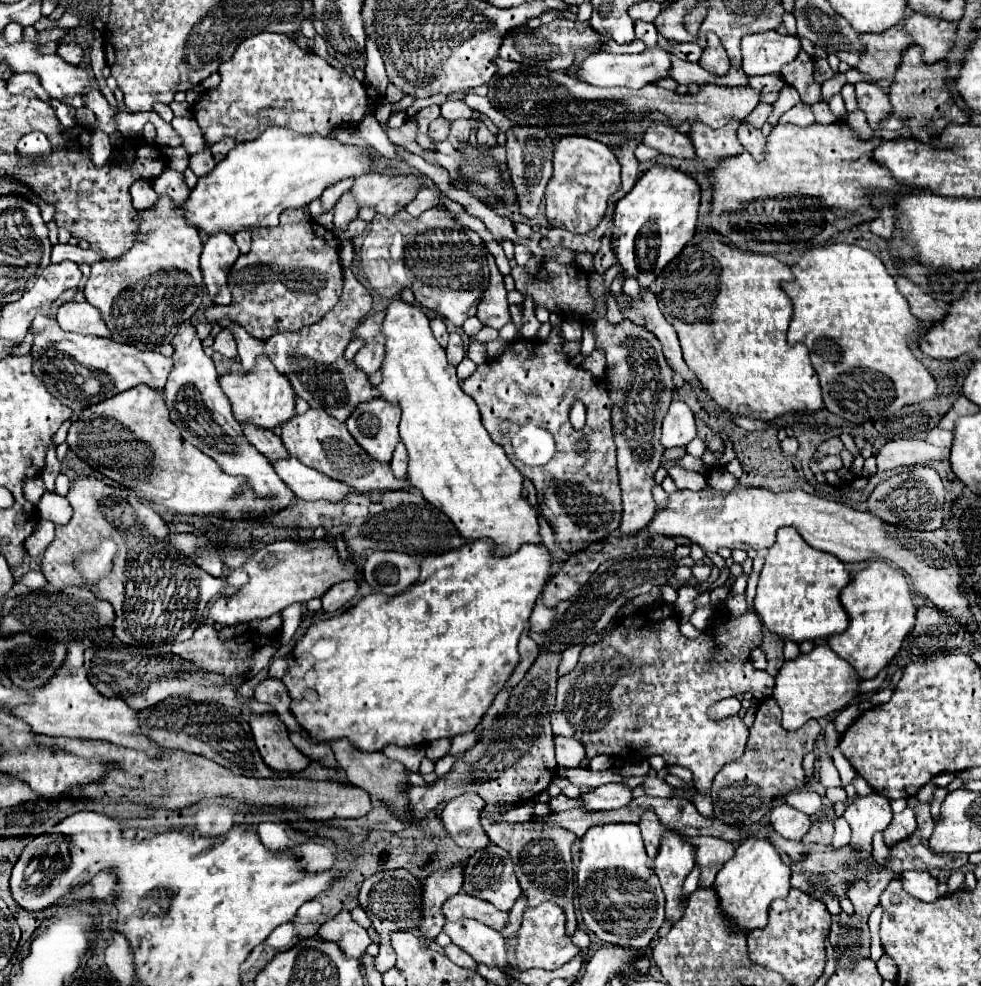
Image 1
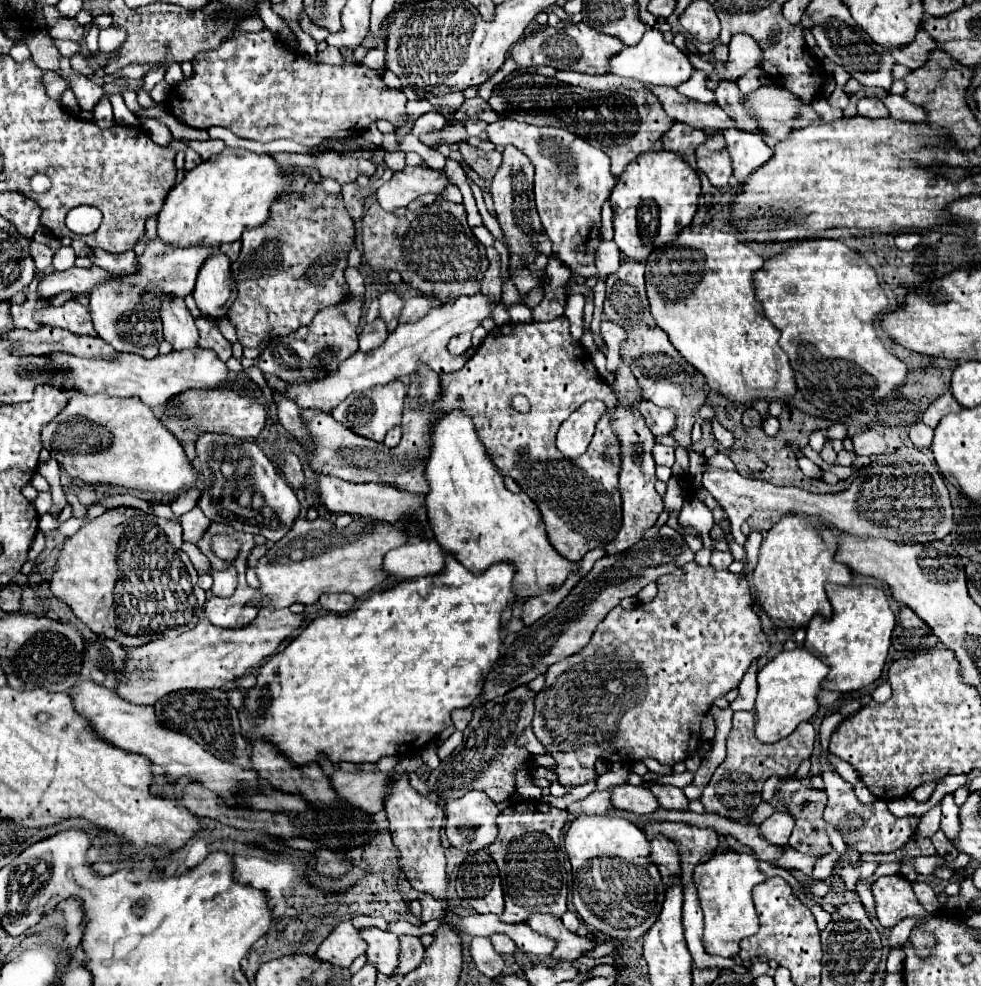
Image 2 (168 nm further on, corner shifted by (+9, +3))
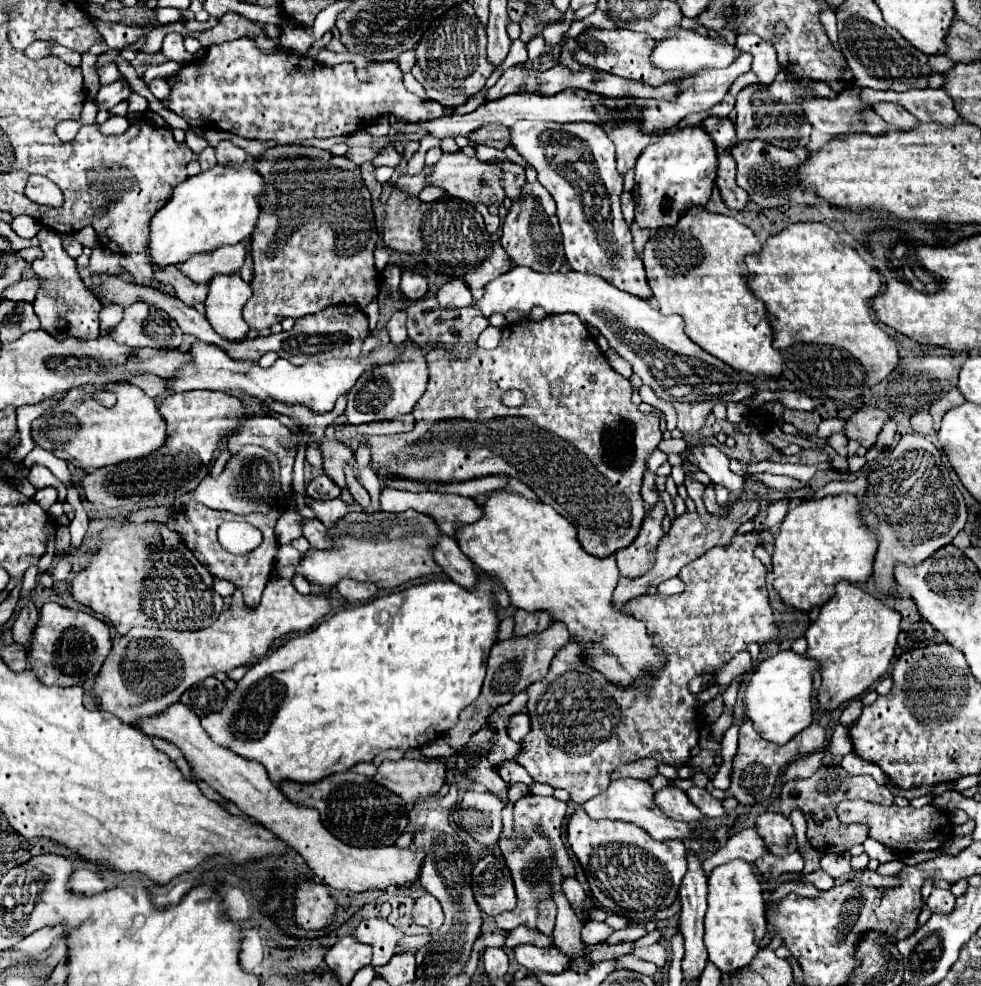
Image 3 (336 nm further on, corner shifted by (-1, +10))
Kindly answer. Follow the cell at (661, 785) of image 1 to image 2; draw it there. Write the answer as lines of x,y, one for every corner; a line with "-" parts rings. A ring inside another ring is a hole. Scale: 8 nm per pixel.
652,783
652,785
650,785
650,791
654,793
654,797
658,799
658,803
660,803
664,809
682,809
682,811
688,809
688,799
686,799
686,795
682,793
682,789
678,789
678,787

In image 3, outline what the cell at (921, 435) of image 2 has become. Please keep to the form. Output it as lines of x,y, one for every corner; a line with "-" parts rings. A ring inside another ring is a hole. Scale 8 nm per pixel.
918,412
912,416
912,428
918,432
918,434
924,434
924,436
932,436
934,430
932,430
932,416
928,412

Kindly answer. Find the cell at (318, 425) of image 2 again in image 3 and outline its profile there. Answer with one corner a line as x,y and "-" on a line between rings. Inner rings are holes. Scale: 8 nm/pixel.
550,314
542,322
534,320
520,320
512,326
502,328
502,340
494,350
484,350
478,348
476,344
468,346
454,346
458,352
456,358
448,358
448,354
440,354
440,350
430,350
426,354
428,366
430,366
430,382
424,392
424,396
418,400
418,404
412,410
416,416
416,426
412,432
406,434
396,434
396,436
370,436
370,450
372,450
372,460
382,464
384,470
392,470
392,474
398,474
408,480
418,480
418,482
464,482
472,478
482,478
482,476
492,476
492,474
504,474
512,478
520,478
524,484
528,484
536,496
544,502
550,504
558,514
568,518
572,526
578,530
578,540
582,548
598,558
606,558
616,554
616,550
622,550
632,544
632,538
640,532
642,520
644,520
644,500
640,496
640,486
642,486
642,474
646,470
646,460
650,452
658,446
662,432
660,432
660,418
652,416
650,412
640,412
638,406
632,404
632,384
614,372
606,360
606,356
600,352
596,340
590,336
588,328
576,318
576,314
-
518,388
526,394
526,402
518,408
506,408
500,402
500,396
506,390

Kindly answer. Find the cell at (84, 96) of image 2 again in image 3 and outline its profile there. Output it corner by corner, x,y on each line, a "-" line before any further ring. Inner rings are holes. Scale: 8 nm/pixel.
116,80
116,82
108,84
108,86
102,86
98,90
98,108
110,110
112,106
116,106
120,102
126,102
130,94
132,92
130,92
130,88
128,88
128,84
124,80

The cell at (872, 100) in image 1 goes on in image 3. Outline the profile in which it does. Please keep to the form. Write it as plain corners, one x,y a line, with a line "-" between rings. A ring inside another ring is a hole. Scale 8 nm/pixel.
878,102
874,106
874,112
882,116
894,130
914,130
918,126
916,118
912,118
912,114
908,114
908,110
904,110
900,104

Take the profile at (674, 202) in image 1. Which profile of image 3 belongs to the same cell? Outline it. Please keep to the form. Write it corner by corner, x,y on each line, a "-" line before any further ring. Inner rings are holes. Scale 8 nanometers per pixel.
700,126
674,128
650,144
636,162
636,222
640,228
662,228
676,224
680,214
692,206
704,206
716,180
716,144

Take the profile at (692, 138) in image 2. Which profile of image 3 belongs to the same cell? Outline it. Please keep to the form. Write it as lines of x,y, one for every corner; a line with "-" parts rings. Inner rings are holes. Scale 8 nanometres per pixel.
710,116
702,122
702,128
712,136
718,150
728,150
734,144
734,122
730,118

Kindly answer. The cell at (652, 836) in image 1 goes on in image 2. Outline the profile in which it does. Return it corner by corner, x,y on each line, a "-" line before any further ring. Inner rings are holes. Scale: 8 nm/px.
646,833
646,839
650,843
650,861
660,869
662,879
668,883
672,875
680,877
680,857
678,857
678,849
676,845
666,839
666,837
650,837

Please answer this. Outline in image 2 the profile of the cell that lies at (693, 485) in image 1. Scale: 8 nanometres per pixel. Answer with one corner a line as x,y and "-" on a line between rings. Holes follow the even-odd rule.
658,443
654,447
654,461
656,461
656,465
672,467
674,465
674,447
666,447
666,445

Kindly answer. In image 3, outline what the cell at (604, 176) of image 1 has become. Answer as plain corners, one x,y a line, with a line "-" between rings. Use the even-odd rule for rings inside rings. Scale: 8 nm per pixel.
530,120
516,122
510,132
516,152
536,168
538,182
556,200
570,268
596,274
622,292
652,300
654,296
644,274
642,258
634,250
630,228
620,210
620,194
624,188
622,176
616,170
614,144
608,134
600,126
586,122
558,124

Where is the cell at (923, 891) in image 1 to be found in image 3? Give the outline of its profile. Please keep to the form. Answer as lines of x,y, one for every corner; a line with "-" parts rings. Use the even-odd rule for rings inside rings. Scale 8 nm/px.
934,888
930,898
928,898
928,906
932,912
938,912
938,914
948,914
954,910
954,904
956,904
956,896
950,892
950,890
940,890
940,888

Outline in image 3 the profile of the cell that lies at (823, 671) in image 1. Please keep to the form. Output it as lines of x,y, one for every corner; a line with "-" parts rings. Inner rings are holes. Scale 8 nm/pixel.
792,650
778,652
772,658
766,658
758,664
754,670
746,692
744,692
744,716
752,722
754,730
774,744
786,744
792,740
798,732
802,732
812,722
812,672
820,670
820,664
816,664
812,658
804,658

